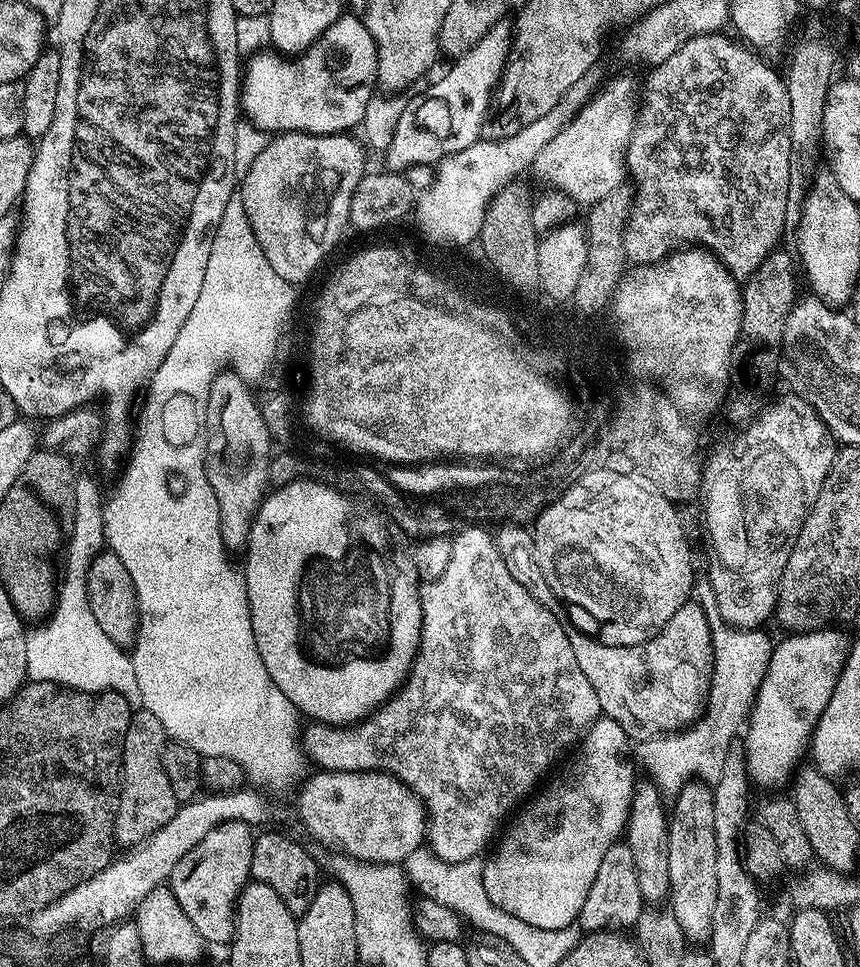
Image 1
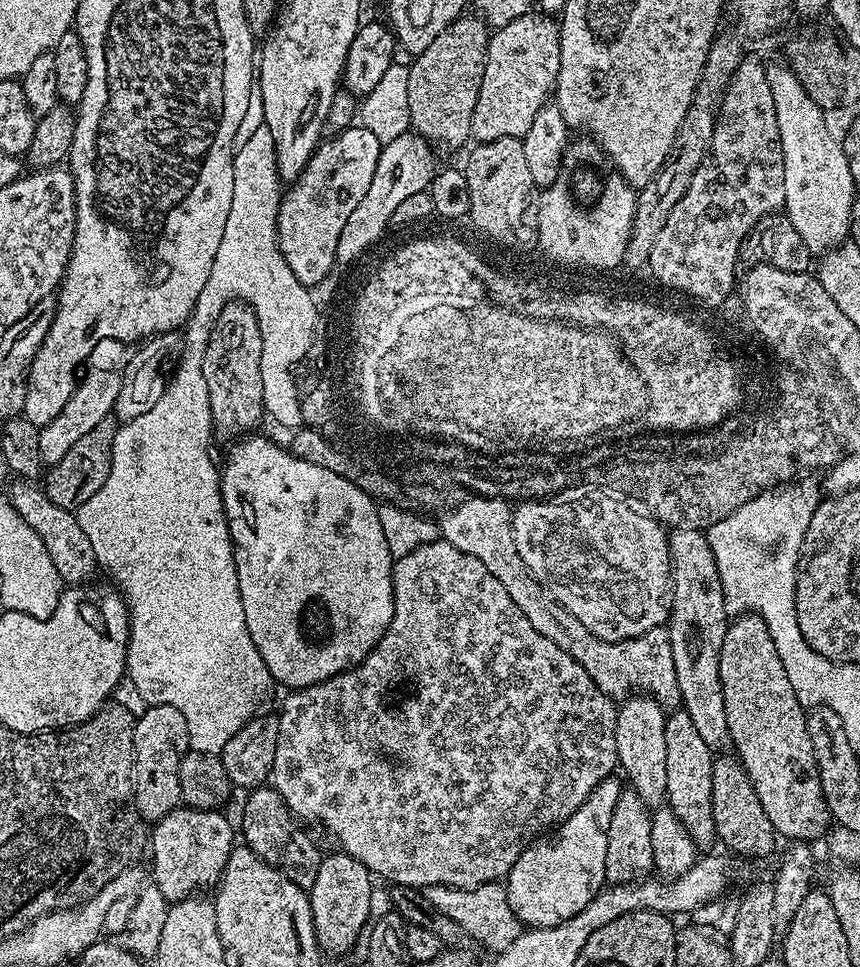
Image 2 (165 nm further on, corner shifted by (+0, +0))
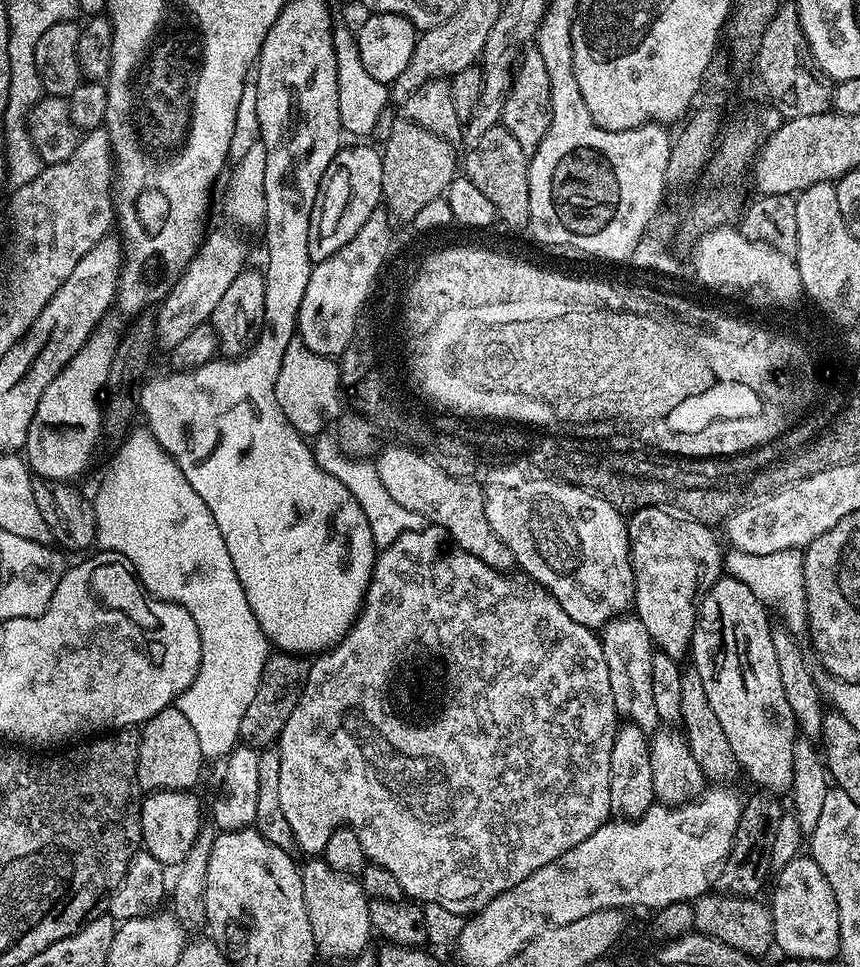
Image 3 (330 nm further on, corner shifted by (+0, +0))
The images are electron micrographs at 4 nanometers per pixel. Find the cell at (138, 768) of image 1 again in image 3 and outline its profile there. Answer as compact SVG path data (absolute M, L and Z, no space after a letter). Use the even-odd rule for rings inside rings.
M175 706L164 708L142 725L139 734L138 782L145 793L195 789L206 761L198 742L198 734L194 734L194 726L190 726L186 714L182 714Z

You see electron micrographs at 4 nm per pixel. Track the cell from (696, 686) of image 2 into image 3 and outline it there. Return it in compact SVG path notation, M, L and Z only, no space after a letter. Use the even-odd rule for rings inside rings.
M643 508L637 512L631 513L627 517L628 525L628 542L632 546L632 569L634 570L634 582L636 583L636 599L634 601L634 615L642 622L642 626L646 626L646 630L650 634L653 645L659 651L670 654L670 658L683 661L689 655L690 645L692 642L692 631L696 625L696 614L698 611L698 597L702 590L707 590L714 586L714 582L720 579L722 575L722 551L720 552L720 544L716 541L716 536L711 527L707 524L699 524L696 520L689 520L683 516L675 515L661 508Z

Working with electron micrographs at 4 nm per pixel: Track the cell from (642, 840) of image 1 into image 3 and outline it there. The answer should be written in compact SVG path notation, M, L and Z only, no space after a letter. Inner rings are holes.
M634 614L615 616L602 629L606 670L610 670L610 690L614 693L614 706L617 713L627 723L642 729L645 734L657 731L661 723L658 706L654 706L654 693L650 682L650 658L654 645L646 626Z

